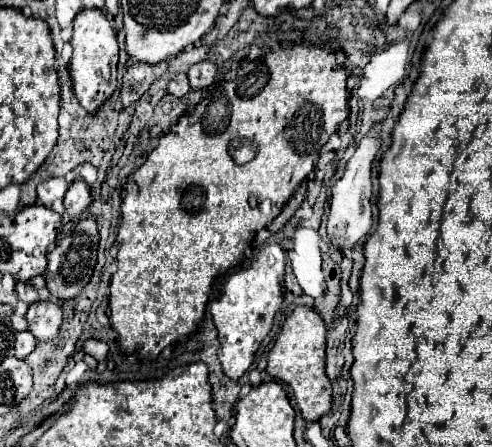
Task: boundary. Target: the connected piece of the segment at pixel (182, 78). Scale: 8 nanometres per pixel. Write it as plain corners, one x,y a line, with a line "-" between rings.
178,73
170,83
168,83
168,93
174,95
174,97
184,97
186,93
190,91
190,85
188,85
188,77
184,73

